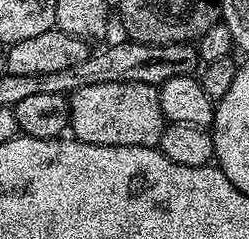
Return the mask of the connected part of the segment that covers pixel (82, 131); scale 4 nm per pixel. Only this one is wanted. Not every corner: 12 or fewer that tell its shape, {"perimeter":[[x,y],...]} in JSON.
{"perimeter":[[152,83],[84,85],[73,138],[158,147],[167,119]]}

